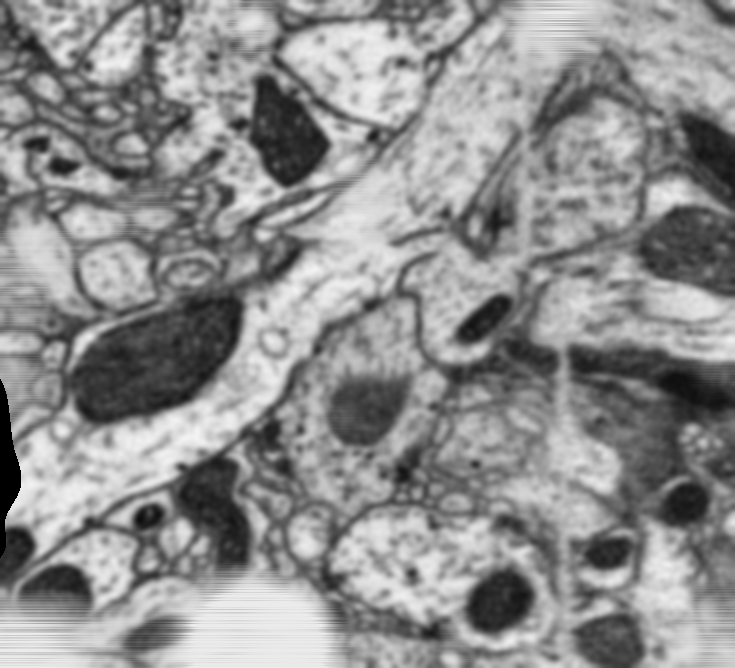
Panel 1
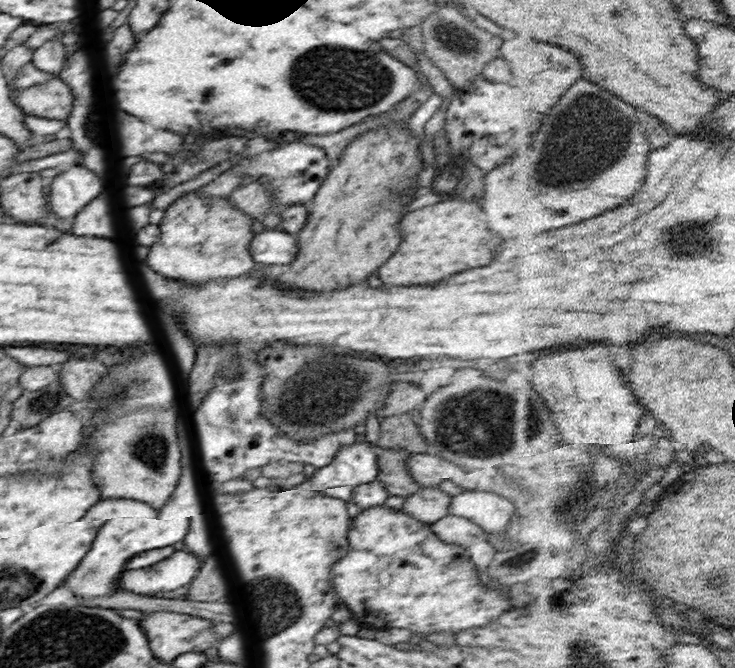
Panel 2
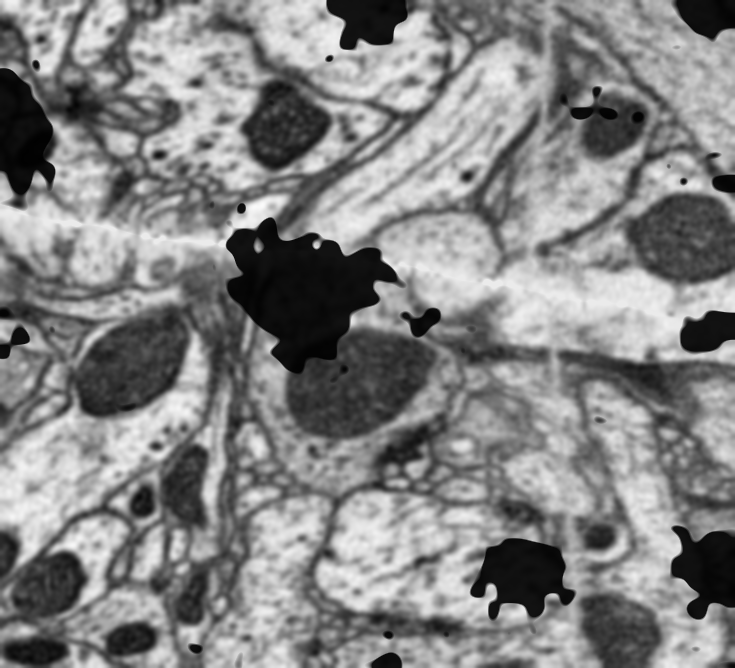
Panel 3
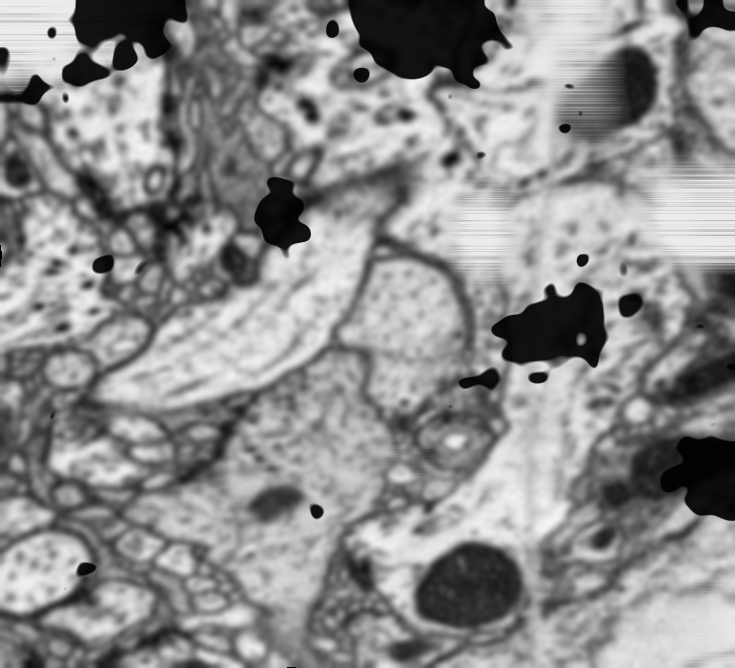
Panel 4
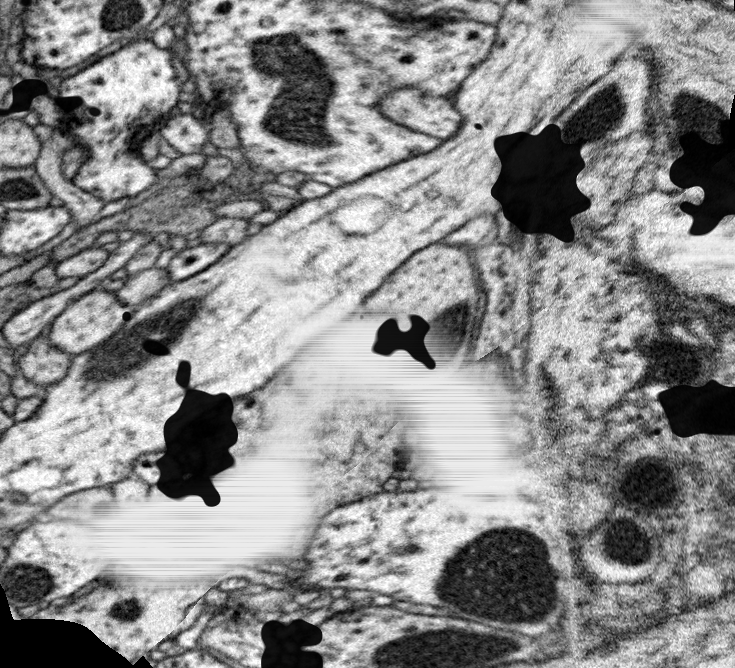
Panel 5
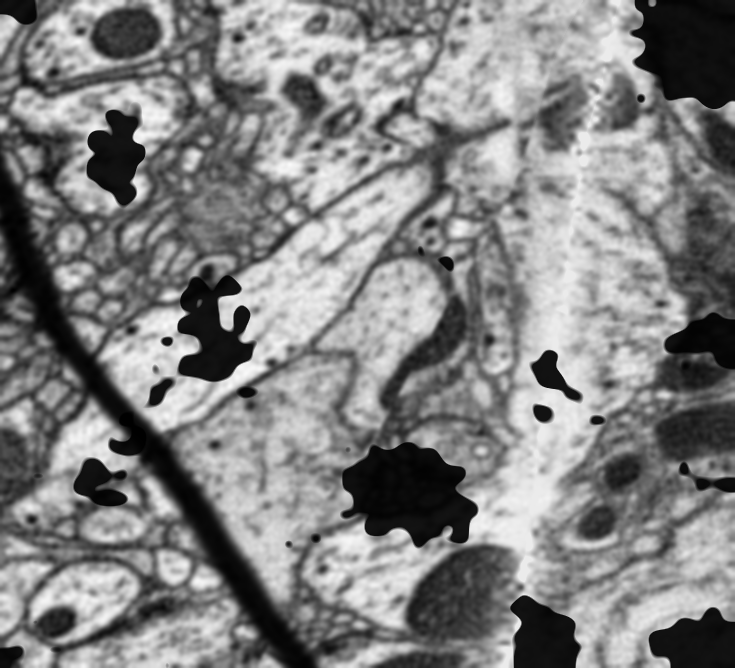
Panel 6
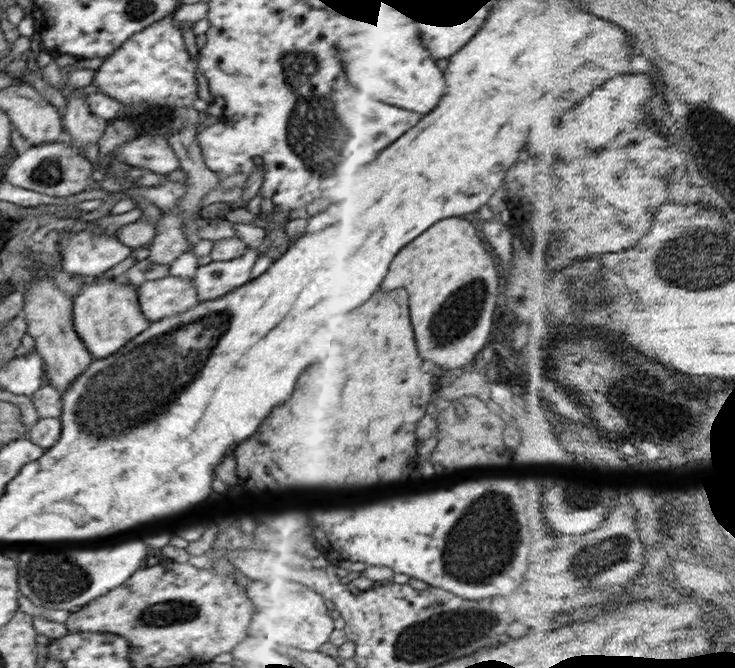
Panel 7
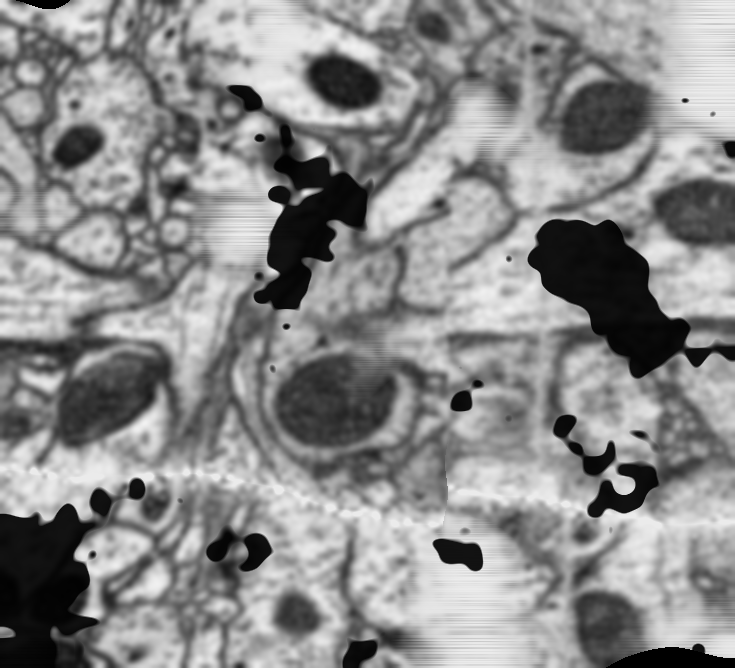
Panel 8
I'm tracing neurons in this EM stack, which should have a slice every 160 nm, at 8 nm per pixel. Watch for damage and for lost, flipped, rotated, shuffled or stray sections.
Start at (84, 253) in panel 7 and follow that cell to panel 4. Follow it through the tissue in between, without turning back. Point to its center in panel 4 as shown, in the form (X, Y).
(126, 270)

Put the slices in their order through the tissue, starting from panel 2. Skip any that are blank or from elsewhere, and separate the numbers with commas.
2, 8, 3, 1, 7, 5, 6, 4

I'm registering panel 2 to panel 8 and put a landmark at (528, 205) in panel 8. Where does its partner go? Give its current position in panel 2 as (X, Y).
(512, 234)

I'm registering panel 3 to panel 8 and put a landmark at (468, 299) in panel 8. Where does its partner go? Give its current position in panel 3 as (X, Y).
(486, 324)

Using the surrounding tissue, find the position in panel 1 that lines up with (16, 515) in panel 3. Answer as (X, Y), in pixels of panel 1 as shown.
(17, 531)

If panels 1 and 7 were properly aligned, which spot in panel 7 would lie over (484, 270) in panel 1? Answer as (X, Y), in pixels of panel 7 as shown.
(471, 245)

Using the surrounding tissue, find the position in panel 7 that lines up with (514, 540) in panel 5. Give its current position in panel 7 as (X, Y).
(493, 502)

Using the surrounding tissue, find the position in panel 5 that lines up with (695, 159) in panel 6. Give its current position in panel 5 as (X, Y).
(674, 150)

